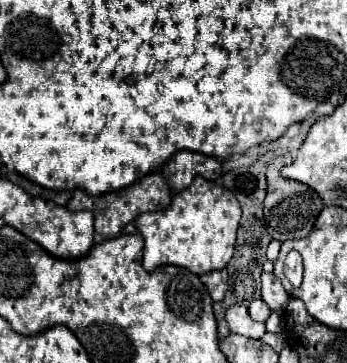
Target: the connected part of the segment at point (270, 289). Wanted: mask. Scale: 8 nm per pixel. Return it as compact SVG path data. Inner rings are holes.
M262 273L262 301L278 313L282 313L290 301L290 295L284 291L274 273Z

